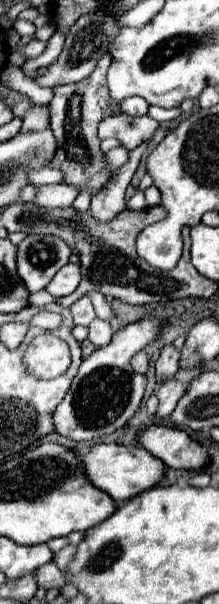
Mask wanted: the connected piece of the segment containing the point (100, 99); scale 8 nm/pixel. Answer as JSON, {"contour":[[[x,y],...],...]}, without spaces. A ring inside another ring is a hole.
{"contour":[[[110,53],[102,55],[91,77],[85,77],[85,81],[73,85],[55,87],[55,97],[49,103],[51,129],[59,143],[57,153],[49,167],[61,169],[65,173],[65,183],[77,185],[81,189],[91,189],[93,193],[101,189],[101,185],[105,185],[105,179],[113,175],[113,171],[105,165],[97,137],[97,125],[103,121],[103,117],[107,117],[107,113],[119,113],[119,107],[113,105],[113,101],[109,101],[109,91],[107,91],[107,69],[112,61]]]}

